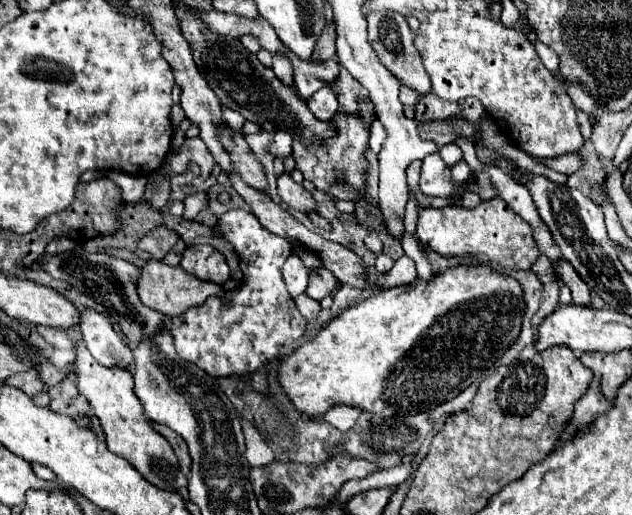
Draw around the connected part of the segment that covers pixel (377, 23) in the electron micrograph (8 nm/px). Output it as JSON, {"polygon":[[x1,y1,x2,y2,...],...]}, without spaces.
{"polygon":[[368,12,366,20,368,20,368,42,374,48,374,52,378,54,378,60,396,78,400,78,406,86,410,86,412,90,416,90,420,94,428,94,430,92,430,78,422,66,418,50,414,48,414,34,412,34,406,18,396,12]]}

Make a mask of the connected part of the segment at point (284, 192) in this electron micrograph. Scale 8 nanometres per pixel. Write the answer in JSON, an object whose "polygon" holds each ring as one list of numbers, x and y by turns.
{"polygon":[[288,172,278,176,278,194,288,206,292,206,292,208,296,208,296,210,300,210,304,214,314,210,312,194,306,192,302,188,302,184,296,184]]}

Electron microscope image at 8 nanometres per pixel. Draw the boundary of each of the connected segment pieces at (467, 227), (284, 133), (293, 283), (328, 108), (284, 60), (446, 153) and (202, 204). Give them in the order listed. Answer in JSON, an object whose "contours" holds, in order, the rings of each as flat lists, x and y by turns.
{"contours":[[[502,198,484,200,476,208,446,206,446,208,422,208,418,214,418,240,440,256,460,254,486,254,492,266,504,266,514,270,528,270,536,260,538,250,532,238,532,226,524,222]],[[278,130,270,144,270,152,272,152,272,156,286,158,292,152,292,134,288,130]],[[296,254,288,256,288,260,282,268,282,276,284,276,284,282,286,282,292,298,306,292,306,288,308,288,308,270,302,264,300,256,296,256]],[[328,86,312,94,312,98,308,100,308,106,318,116,318,120,330,120,338,112,338,100]],[[284,52,274,54,274,64,272,64,274,74,284,82,284,84,292,84,292,62]],[[446,144,442,150,440,150,440,156,442,160,448,164,448,166,454,166,458,160,462,160,462,150,454,144]],[[192,194,192,196,188,196,184,200,184,206,186,206,184,208,184,218,194,220,196,214,206,208,206,194]]]}

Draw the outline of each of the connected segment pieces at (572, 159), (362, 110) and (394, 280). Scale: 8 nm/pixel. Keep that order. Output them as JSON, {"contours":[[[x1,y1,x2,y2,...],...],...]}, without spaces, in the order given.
{"contours":[[[572,154,566,158,554,158,554,162,548,162,548,166,554,166,554,170,558,170,562,174,572,174,580,168,580,158,578,158,578,154]],[[358,98,358,116,360,116,360,122,364,126,370,126,374,120,376,120,376,110,374,110,374,104,370,98]],[[402,256,400,260,394,262,394,266,392,266,392,270,388,274,380,274,374,268,366,268,364,280,370,286,378,286,380,290,388,290,388,288,394,288,398,284,408,284,408,282,416,280,416,266,414,266,414,262,410,258]]]}

